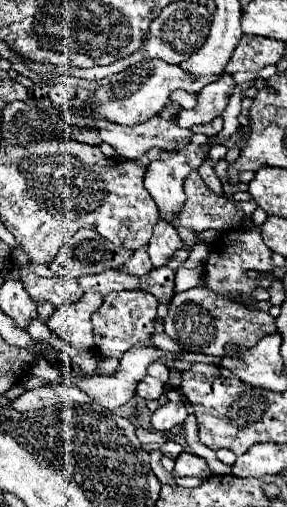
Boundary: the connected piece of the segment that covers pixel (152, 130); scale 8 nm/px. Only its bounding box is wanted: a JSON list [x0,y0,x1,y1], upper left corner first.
[100,117,192,159]

